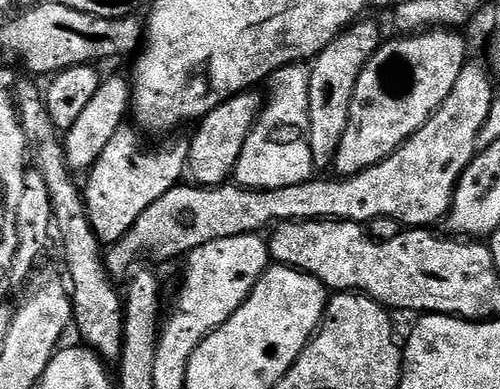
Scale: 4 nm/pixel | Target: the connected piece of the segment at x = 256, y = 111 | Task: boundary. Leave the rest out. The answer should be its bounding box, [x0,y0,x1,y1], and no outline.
[188,89,266,187]

